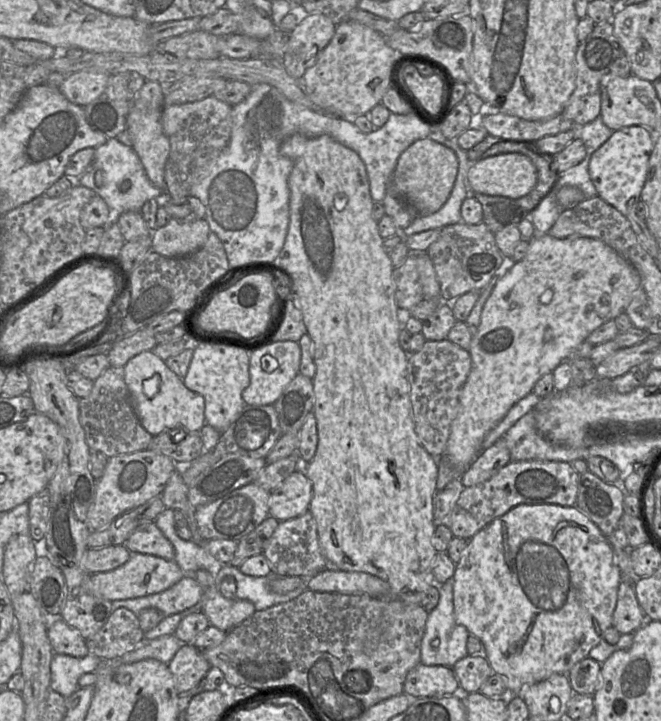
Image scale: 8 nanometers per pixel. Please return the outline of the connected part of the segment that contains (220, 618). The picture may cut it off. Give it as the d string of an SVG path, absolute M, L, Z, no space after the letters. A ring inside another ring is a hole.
M201 569L194 576L204 592L201 597L202 612L210 625L229 632L255 613L252 602L225 598L215 586L215 578L209 571Z

